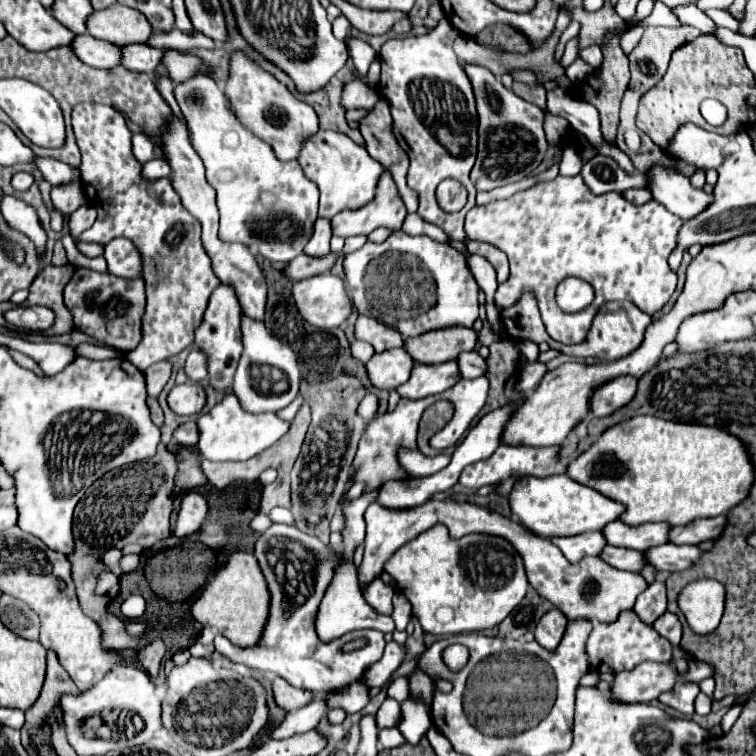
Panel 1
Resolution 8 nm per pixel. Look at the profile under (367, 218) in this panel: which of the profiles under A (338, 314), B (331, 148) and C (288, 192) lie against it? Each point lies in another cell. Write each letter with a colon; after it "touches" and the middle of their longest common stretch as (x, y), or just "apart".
A: apart
B: touches (362, 205)
C: apart

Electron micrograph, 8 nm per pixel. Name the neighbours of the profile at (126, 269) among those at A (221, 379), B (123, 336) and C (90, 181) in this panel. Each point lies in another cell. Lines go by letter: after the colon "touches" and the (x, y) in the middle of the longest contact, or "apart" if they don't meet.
A: apart
B: touches (123, 277)
C: touches (136, 248)

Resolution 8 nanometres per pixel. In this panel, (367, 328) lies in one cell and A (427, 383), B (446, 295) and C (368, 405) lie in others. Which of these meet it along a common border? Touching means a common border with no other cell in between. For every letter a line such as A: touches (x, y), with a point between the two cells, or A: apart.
A: apart
B: touches (384, 324)
C: apart

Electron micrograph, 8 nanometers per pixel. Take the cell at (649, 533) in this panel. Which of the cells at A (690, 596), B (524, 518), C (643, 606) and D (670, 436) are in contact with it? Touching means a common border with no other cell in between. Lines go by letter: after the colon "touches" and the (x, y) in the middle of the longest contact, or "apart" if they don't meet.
A: apart
B: touches (610, 522)
C: apart
D: touches (646, 522)

